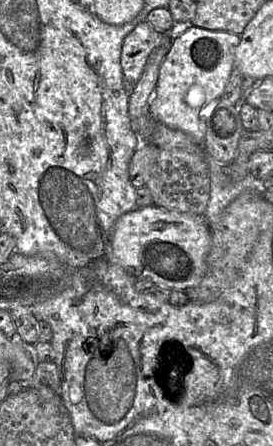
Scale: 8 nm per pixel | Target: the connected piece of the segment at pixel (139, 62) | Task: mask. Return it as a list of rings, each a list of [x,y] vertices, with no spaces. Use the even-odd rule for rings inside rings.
[[[147,21],[139,22],[123,40],[121,69],[126,92],[134,89],[149,55],[162,40],[163,33],[156,31]]]

